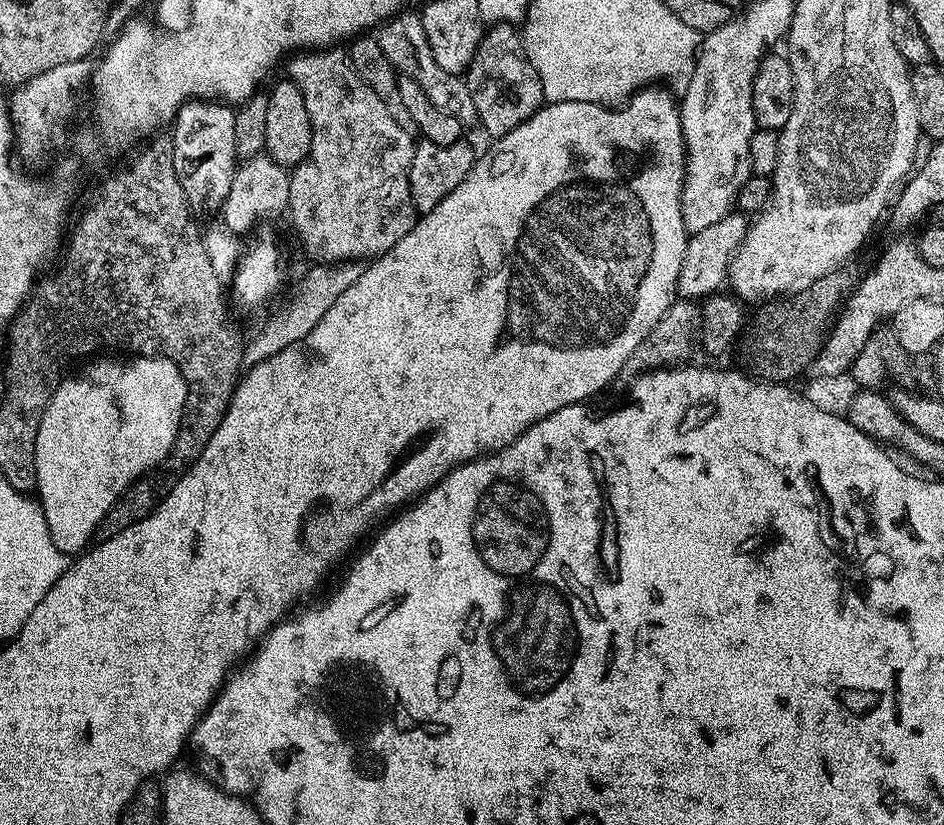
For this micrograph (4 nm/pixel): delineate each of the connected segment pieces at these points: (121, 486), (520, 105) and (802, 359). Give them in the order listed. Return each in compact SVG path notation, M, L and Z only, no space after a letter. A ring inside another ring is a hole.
M136 354L132 360L96 360L93 359L85 372L80 372L77 376L61 379L55 385L52 401L48 403L48 409L44 412L44 417L40 419L38 426L38 438L36 439L36 475L34 477L34 488L40 491L38 503L40 509L44 511L46 526L50 530L50 538L54 538L54 546L65 554L80 554L93 543L96 535L96 527L102 522L102 518L114 506L114 502L119 496L125 495L133 487L132 484L143 472L148 472L151 468L156 468L168 455L172 448L177 447L176 435L180 429L180 419L184 417L184 410L188 407L188 384L184 380L184 375L180 372L180 367L173 360L159 354Z
M494 24L485 31L468 67L466 79L470 98L474 98L479 127L484 127L492 138L513 132L545 103L542 82L524 49L524 37L510 24Z
M848 266L835 268L818 278L818 282L806 286L806 290L761 303L755 309L756 317L750 320L752 333L748 336L747 367L751 375L769 384L783 384L811 369L834 317L858 283L857 273L850 269Z

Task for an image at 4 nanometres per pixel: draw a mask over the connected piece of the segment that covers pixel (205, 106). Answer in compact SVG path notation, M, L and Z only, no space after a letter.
M193 98L180 107L174 123L170 128L172 149L174 150L174 174L178 178L182 190L186 194L186 202L197 217L208 216L211 212L219 213L226 202L226 194L230 194L230 182L234 182L234 174L238 167L238 157L234 150L234 118L235 111L227 103L219 99L202 100Z

